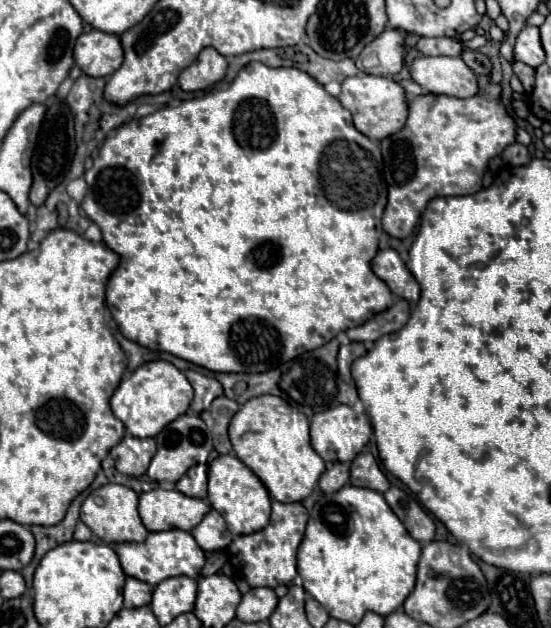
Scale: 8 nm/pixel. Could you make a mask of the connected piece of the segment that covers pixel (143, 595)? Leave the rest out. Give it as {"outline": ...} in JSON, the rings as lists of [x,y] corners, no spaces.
{"outline":[[[129,576],[123,587],[123,606],[127,608],[147,606],[151,602],[151,594],[153,594],[151,584]]]}

